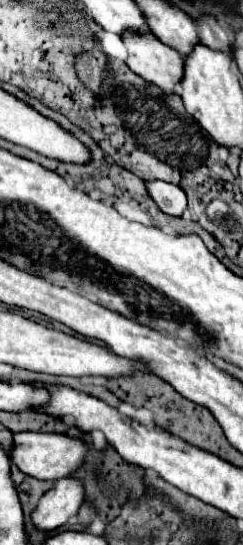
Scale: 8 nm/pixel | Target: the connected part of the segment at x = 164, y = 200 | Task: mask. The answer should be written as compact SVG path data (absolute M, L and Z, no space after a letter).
M152 181L148 183L148 191L150 191L150 197L156 201L156 205L160 207L160 211L172 217L182 217L186 209L186 193L182 193L178 185L170 185L164 181Z

